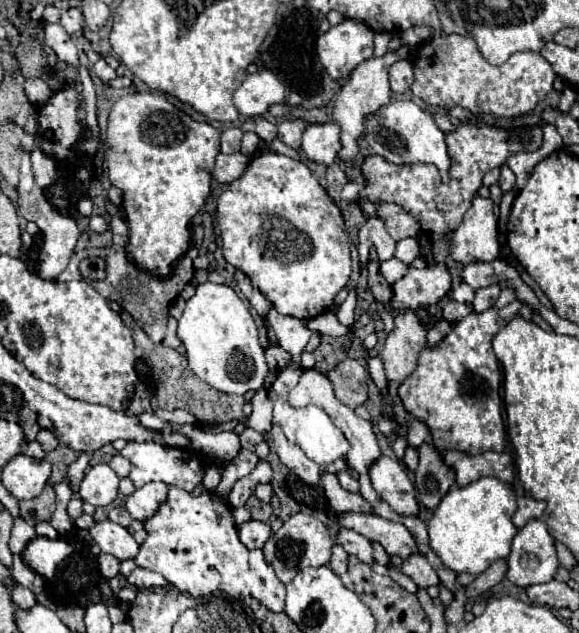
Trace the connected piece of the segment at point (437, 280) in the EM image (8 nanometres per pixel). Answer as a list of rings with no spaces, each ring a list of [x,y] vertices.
[[[445,264],[427,266],[423,270],[411,268],[399,282],[393,284],[393,302],[391,302],[391,308],[397,308],[397,310],[429,308],[429,306],[437,304],[443,296],[447,296],[449,288],[451,288],[451,274],[449,274]]]

